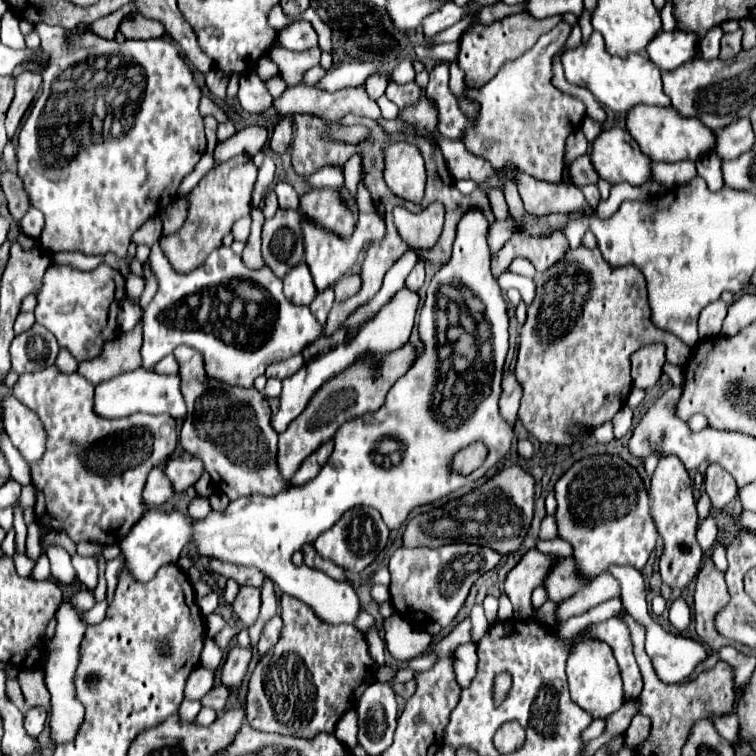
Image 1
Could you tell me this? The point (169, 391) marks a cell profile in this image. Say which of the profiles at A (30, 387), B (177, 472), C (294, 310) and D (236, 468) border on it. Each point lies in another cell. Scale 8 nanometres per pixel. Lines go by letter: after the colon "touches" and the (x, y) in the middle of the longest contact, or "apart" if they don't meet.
A: touches (126, 415)
B: apart
C: touches (146, 368)
D: touches (183, 395)

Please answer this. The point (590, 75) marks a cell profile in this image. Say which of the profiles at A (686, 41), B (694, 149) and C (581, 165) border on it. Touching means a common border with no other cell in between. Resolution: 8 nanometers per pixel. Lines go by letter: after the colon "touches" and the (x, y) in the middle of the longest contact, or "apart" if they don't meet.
A: touches (653, 62)
B: touches (648, 104)
C: apart

